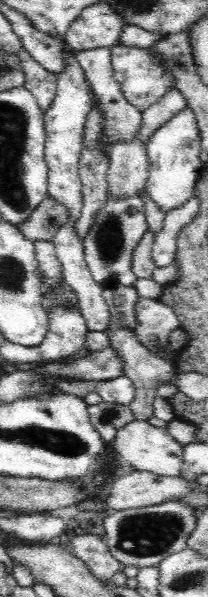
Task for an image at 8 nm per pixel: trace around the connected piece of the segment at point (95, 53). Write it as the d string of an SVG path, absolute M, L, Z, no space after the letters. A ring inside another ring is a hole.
M92 48L77 52L77 60L80 67L86 74L92 96L97 98L98 107L103 111L105 117L105 134L100 137L100 147L107 152L113 142L120 139L131 139L139 134L142 124L142 111L135 108L133 104L128 103L124 97L118 81L114 77L114 68L111 64L112 52L111 48Z

